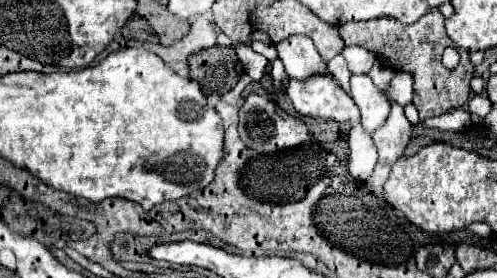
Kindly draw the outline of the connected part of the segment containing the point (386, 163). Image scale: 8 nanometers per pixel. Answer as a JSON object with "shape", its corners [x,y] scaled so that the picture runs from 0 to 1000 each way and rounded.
{"shape":[[[791,360],[779,439],[759,475],[751,475],[751,504],[755,504],[759,547],[763,547],[759,604],[751,612],[751,633],[738,647],[751,676],[763,683],[771,669],[771,655],[783,633],[787,590],[803,561],[811,561],[811,540],[815,540],[823,496],[827,496],[827,446],[811,410],[811,381]]]}

